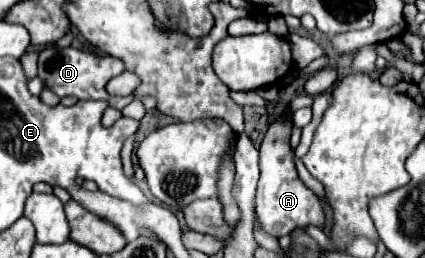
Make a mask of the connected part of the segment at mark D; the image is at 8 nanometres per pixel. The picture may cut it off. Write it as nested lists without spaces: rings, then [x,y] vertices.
[[[45,46],[39,52],[39,78],[45,80],[45,86],[51,88],[55,94],[63,96],[77,96],[79,100],[104,100],[109,106],[122,110],[133,100],[138,99],[133,94],[127,97],[115,97],[107,94],[105,84],[123,72],[123,62],[111,56],[97,56],[91,52],[83,52],[77,48],[57,48]]]

